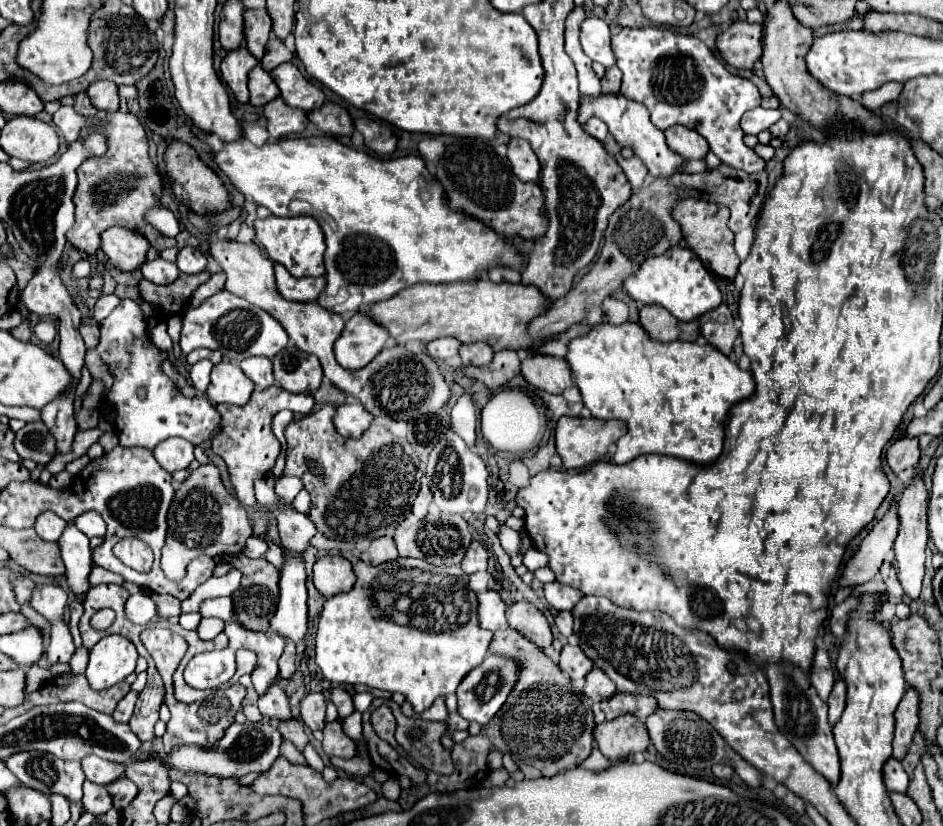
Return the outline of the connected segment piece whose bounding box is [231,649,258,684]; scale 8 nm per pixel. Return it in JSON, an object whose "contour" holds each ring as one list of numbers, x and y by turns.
{"contour":[[240,649,236,654,237,670,234,676,231,678,231,684,239,681,240,675,251,674,256,667,256,653,254,651,248,651,248,649]]}

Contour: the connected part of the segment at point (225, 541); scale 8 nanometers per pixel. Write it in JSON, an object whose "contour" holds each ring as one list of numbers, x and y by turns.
{"contour":[[214,463,200,465,176,491,168,513,168,537,162,549,162,571,170,581,180,581,186,567,200,555,236,555,244,551,246,539,252,535,246,509,222,485]]}

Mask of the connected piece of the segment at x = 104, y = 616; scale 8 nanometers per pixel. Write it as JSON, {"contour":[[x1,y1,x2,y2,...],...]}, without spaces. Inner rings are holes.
{"contour":[[102,609,94,615,94,619,96,619,96,623,94,623,96,629,106,629,114,621,114,611,112,609]]}

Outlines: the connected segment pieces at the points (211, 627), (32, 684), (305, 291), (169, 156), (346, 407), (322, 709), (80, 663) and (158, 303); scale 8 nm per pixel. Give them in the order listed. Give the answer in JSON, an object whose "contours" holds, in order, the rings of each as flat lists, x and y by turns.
{"contours":[[[202,619,198,625,198,635,202,639,212,639,214,635,218,635,224,629,225,623,221,619]],[[44,654,39,661,34,663,26,674,26,693,32,693,38,690,46,682,53,679,48,667,48,658]],[[274,265,276,275,276,287,280,295,288,301,316,301,318,293,324,289,326,279,324,277,310,277,310,279,296,279,292,277,282,265]],[[170,139,164,153,164,163,166,163,168,177,172,179,172,191,180,203,184,203,196,213,220,213,228,207,230,197,220,177,206,163,202,163,198,153,188,143,180,139]],[[360,401,340,405,336,409,336,417,334,417,336,431,340,435,352,437,352,439,362,437,364,431,372,425,372,421,374,421,374,415,370,415]],[[308,693,300,701,300,717,312,729,324,729,326,725,326,699,324,693]],[[78,647,70,659,70,667,72,667,72,673,78,675,78,673,84,673,86,671,86,663,88,663,88,649,86,647]],[[202,271,198,275,180,275,170,285,154,285,146,279,138,283,140,297,156,307,156,311,162,311,164,317,184,315,190,309,192,293,210,279,210,271]]]}

